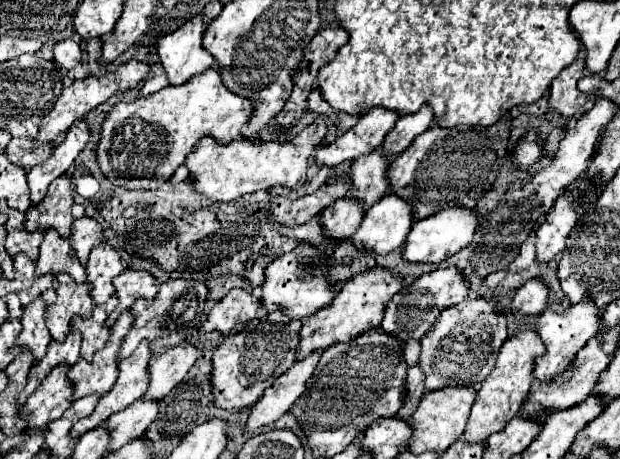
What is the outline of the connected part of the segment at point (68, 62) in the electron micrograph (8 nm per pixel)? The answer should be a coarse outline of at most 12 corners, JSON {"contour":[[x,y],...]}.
{"contour":[[66,38],[54,46],[54,62],[72,70],[82,56],[80,44]]}

